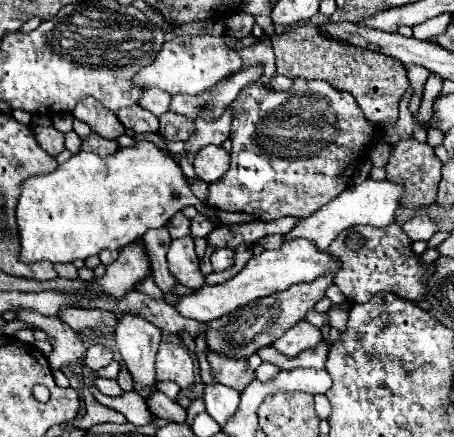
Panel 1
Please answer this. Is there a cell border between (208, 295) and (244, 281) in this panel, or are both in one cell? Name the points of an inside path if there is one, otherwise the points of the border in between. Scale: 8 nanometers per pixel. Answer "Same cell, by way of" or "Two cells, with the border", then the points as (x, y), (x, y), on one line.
Same cell, by way of (225, 291)

